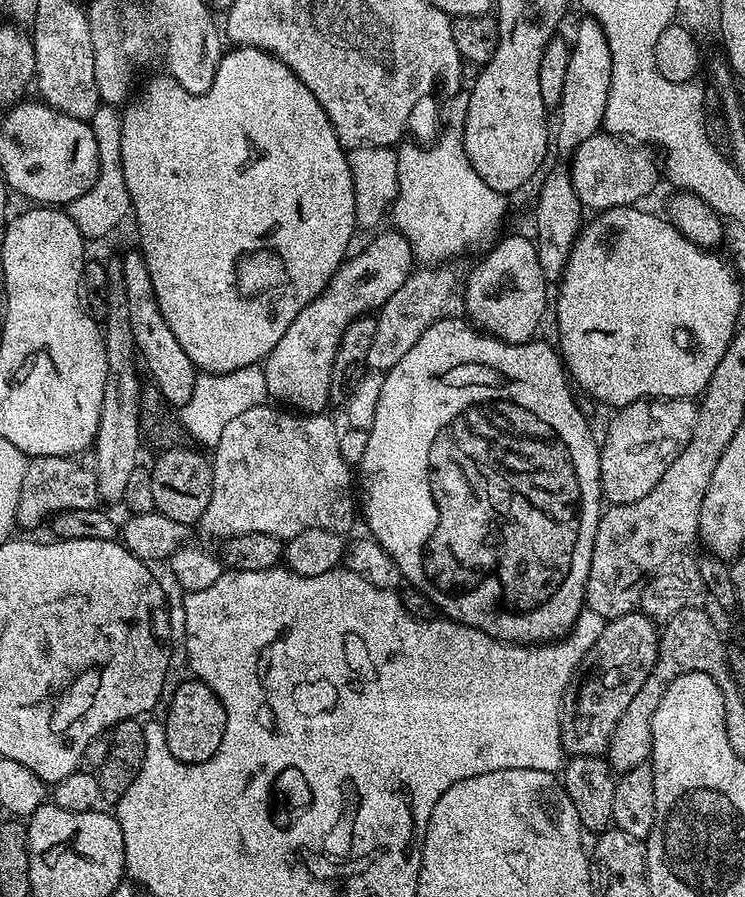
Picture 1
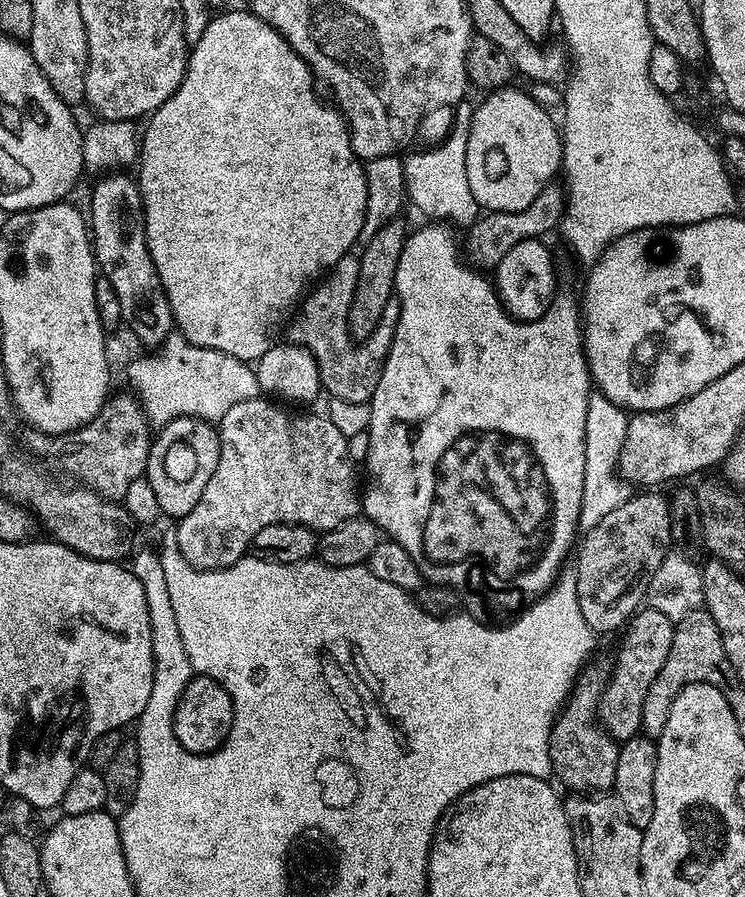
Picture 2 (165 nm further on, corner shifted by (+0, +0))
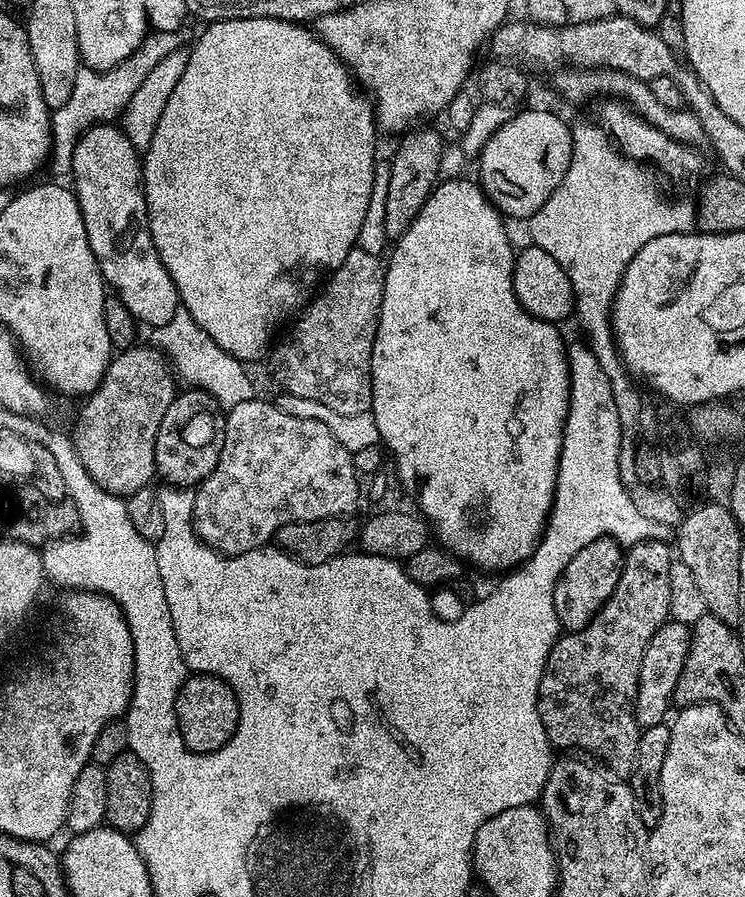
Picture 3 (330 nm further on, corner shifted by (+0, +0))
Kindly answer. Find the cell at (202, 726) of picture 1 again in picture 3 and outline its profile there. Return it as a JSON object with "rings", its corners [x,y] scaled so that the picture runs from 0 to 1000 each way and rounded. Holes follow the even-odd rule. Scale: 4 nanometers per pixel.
{"rings":[[[275,749],[254,753],[236,779],[236,799],[244,827],[256,838],[290,838],[315,818],[322,788],[309,764],[291,754]]]}

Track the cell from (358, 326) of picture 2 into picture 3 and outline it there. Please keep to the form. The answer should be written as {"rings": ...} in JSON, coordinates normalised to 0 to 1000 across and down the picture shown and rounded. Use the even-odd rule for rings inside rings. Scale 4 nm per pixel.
{"rings":[[[554,142],[536,153],[537,162],[532,165],[532,171],[523,175],[523,203],[518,207],[518,261],[522,269],[536,269],[538,261],[550,256],[556,243],[566,234],[572,221],[577,221],[580,211],[585,208],[592,200],[591,182],[596,178],[596,156],[580,143]]]}

